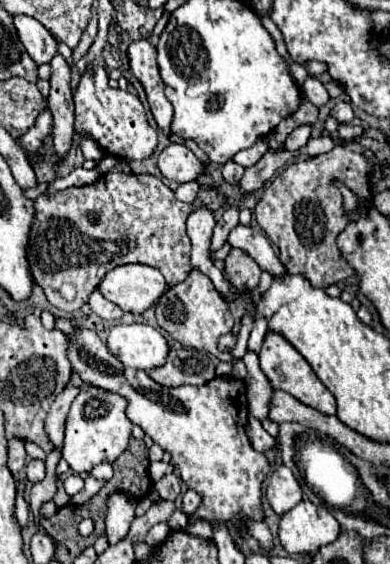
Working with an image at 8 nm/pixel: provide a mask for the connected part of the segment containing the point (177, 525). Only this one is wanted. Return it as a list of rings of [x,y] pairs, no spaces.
[[[175,510],[175,514],[171,514],[171,518],[167,520],[167,524],[169,524],[171,530],[185,530],[187,522],[189,520],[187,520],[187,516],[181,510]]]

